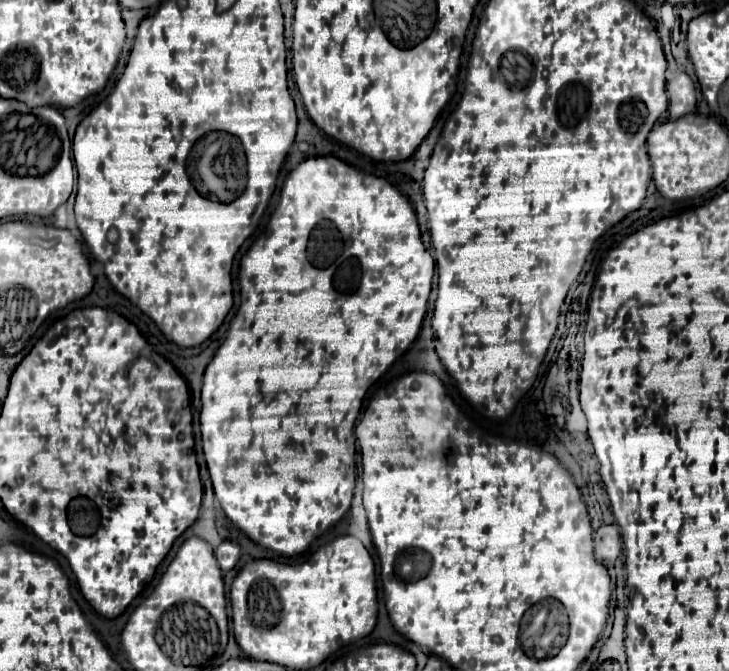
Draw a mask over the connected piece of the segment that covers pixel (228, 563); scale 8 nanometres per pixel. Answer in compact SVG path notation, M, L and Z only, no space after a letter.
M223 541L219 547L215 547L215 557L217 557L217 561L219 561L219 567L221 567L223 571L229 571L229 569L233 569L235 563L239 561L241 549L239 549L239 545L233 543L233 541Z

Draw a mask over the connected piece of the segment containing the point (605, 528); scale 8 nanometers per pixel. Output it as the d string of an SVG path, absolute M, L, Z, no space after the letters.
M601 525L595 533L595 555L599 561L617 559L621 555L621 535L617 525Z

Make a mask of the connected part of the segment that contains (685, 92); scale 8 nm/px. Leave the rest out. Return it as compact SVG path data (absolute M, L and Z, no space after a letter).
M687 73L675 75L667 81L667 97L669 97L669 117L679 119L695 109L695 85Z

